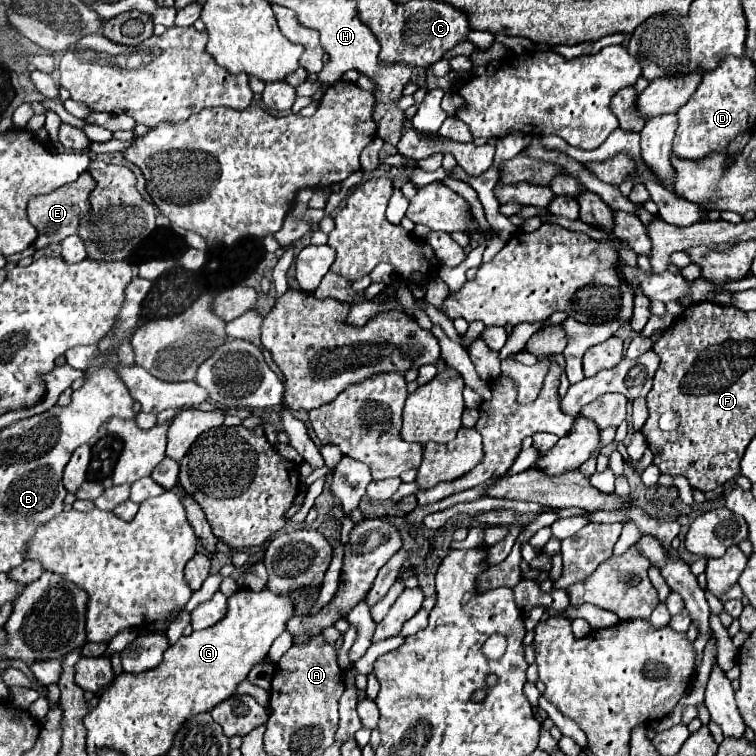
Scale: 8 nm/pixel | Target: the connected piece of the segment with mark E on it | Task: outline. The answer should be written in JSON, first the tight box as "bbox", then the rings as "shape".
{"bbox":[28,171,96,249],"shape":[[[84,171],[76,181],[66,183],[46,195],[36,195],[30,199],[28,203],[28,219],[30,223],[36,227],[38,231],[38,239],[34,241],[36,249],[46,247],[50,243],[60,243],[62,239],[66,239],[68,235],[74,235],[78,231],[80,219],[90,211],[90,193],[94,191],[96,181],[88,175],[88,171]]]}

